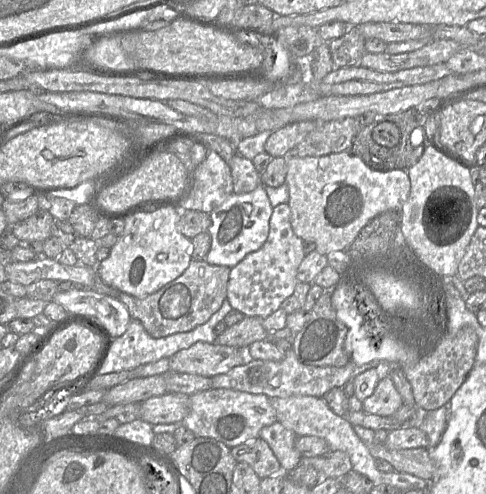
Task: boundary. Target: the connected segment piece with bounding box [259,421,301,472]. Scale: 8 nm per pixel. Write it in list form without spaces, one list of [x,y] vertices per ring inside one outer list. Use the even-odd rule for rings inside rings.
[[[276,421],[263,427],[259,432],[259,437],[269,445],[284,472],[297,467],[301,455],[295,449],[297,435],[292,430]]]

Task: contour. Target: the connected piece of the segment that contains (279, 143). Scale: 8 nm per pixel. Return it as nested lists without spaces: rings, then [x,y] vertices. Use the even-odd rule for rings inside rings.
[[[299,121],[273,131],[267,138],[264,150],[272,157],[284,157],[317,126],[316,121]]]

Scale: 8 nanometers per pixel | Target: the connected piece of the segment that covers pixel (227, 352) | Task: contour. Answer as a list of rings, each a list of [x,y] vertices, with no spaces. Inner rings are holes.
[[[197,342],[168,359],[170,372],[196,374],[209,378],[224,374],[250,360],[246,349],[205,342]]]

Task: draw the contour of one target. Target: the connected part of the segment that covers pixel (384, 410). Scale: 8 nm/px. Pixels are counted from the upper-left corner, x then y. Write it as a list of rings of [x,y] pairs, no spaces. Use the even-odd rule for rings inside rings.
[[[390,377],[377,383],[371,396],[363,401],[363,410],[370,414],[392,416],[403,405],[403,399]]]

